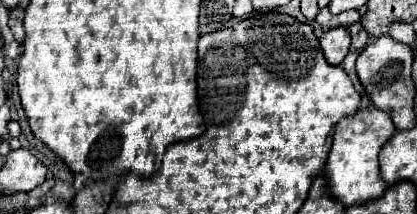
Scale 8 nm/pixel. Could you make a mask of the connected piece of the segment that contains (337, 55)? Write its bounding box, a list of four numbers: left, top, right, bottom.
[321,26,351,66]

